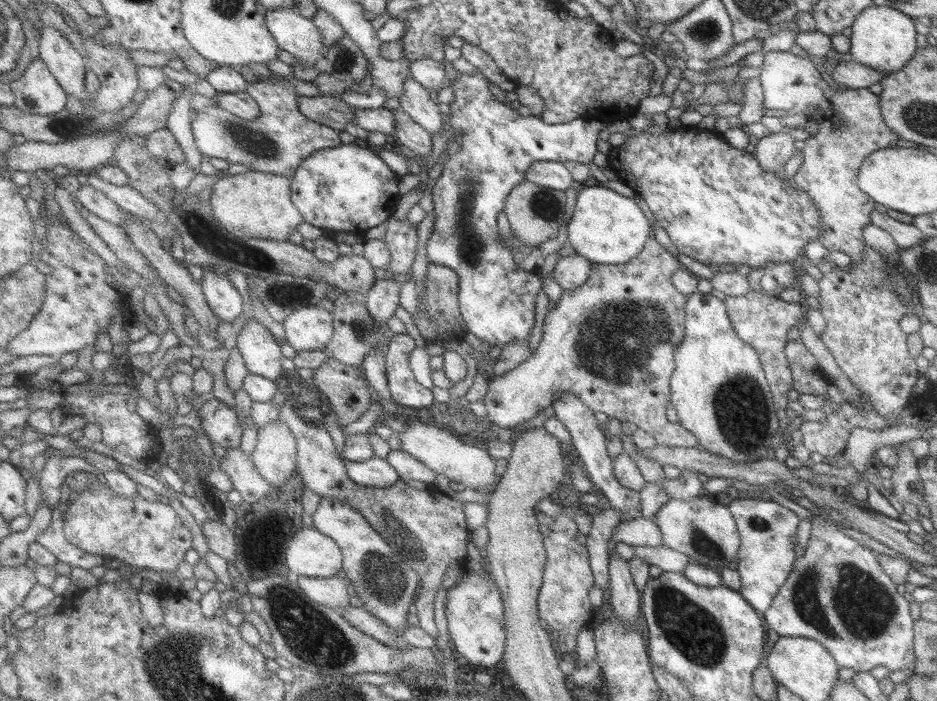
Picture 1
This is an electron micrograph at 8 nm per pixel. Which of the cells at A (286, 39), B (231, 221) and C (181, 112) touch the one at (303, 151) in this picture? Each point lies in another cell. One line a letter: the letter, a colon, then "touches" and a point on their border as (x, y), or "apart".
A: apart
B: touches (270, 173)
C: touches (195, 139)

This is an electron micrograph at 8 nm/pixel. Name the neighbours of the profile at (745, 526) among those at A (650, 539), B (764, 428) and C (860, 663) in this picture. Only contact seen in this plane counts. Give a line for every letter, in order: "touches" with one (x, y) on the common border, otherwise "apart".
A: apart
B: apart
C: touches (780, 586)

